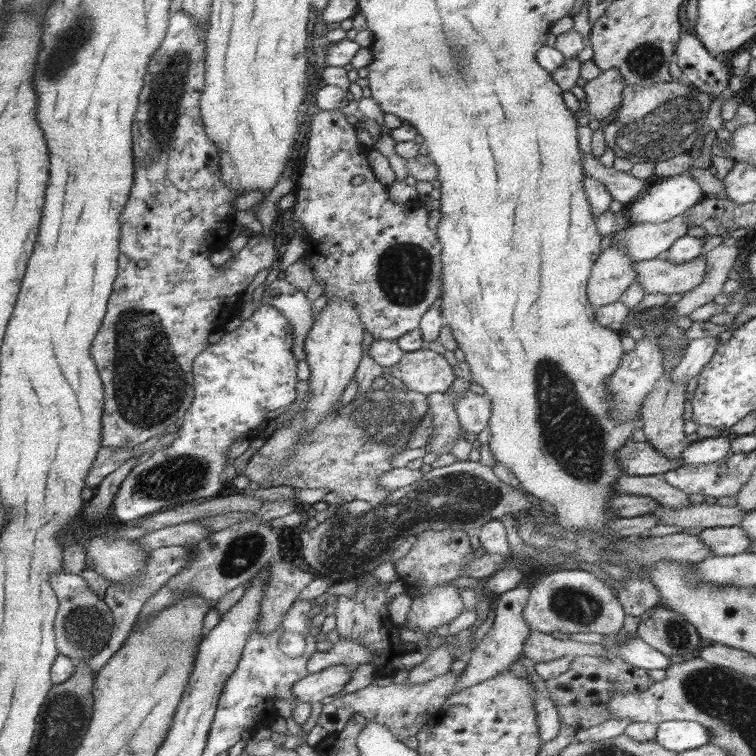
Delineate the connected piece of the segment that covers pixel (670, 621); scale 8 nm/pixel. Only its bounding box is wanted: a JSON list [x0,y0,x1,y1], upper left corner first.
[636,607,705,656]

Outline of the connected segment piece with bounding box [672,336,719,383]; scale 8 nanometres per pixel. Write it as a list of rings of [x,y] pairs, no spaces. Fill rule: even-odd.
[[[712,336],[689,341],[682,362],[678,364],[672,374],[675,382],[689,383],[694,376],[699,374],[716,352],[718,343],[718,337]]]

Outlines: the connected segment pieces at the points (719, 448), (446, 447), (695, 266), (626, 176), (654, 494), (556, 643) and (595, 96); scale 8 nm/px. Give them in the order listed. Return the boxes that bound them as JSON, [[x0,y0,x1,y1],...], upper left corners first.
[[682,435,731,465],[423,377,477,454],[636,256,708,294],[584,152,646,206],[615,474,692,508],[523,631,606,662],[583,68,626,123]]

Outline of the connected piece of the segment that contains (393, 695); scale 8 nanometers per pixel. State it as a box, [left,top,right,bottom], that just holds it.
[317,671,461,742]

